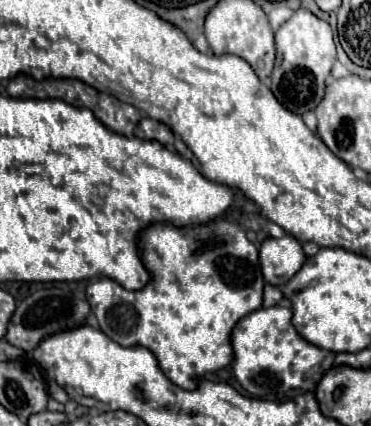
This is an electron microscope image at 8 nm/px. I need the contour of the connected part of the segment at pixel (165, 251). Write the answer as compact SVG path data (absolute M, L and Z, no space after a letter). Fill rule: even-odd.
M215 219L207 225L187 227L175 227L171 223L151 223L139 233L139 251L145 269L151 275L149 283L139 291L125 291L117 281L103 277L87 287L87 303L107 337L123 347L147 347L157 357L161 371L171 383L179 385L181 389L195 389L195 377L223 369L231 363L233 351L229 345L229 333L233 325L241 317L245 317L245 313L259 309L263 303L265 279L261 277L259 251L247 239L243 227L227 219ZM211 241L223 241L223 245L199 251L201 247L211 245Z

